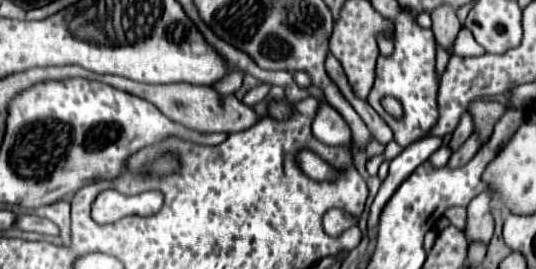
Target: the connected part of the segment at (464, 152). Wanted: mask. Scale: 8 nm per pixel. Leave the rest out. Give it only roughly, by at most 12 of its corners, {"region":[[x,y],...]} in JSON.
{"region":[[470,135],[458,151],[452,153],[448,167],[458,169],[472,159],[480,145],[478,135]]}

